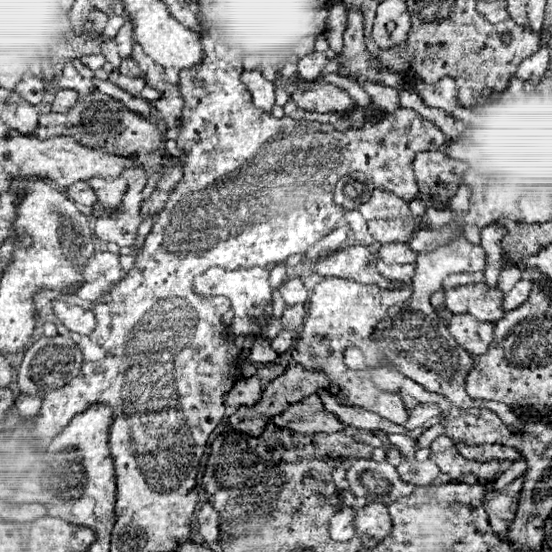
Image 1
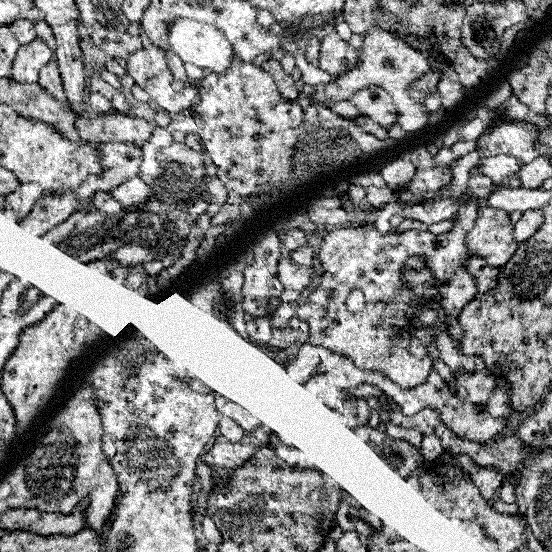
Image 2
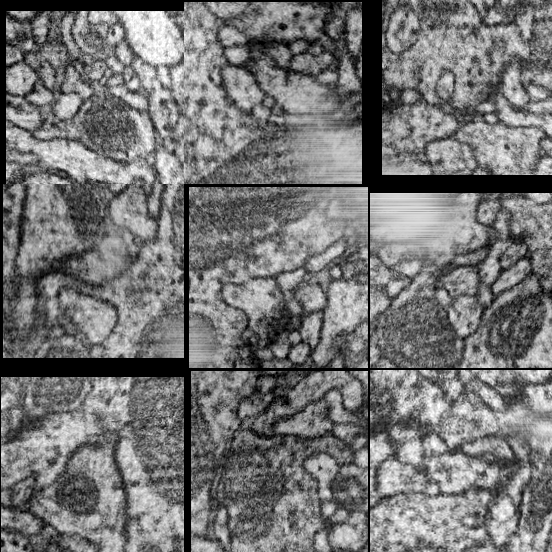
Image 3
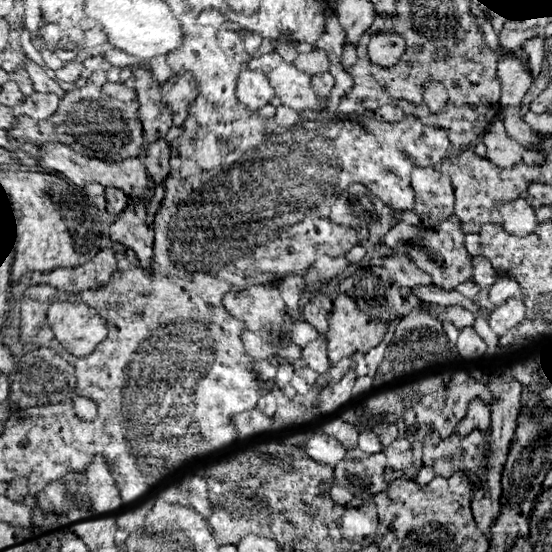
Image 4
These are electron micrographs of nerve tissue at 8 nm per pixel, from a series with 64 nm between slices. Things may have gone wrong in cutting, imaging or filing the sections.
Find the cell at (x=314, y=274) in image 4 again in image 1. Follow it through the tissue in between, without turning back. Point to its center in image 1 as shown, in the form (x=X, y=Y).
(x=333, y=241)

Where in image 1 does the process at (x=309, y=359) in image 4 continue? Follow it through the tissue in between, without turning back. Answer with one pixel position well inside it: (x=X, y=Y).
(x=293, y=317)

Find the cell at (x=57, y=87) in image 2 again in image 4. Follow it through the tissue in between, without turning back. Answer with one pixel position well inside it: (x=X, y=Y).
(x=13, y=95)

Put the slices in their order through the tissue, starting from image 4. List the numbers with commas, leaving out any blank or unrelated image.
4, 3, 1, 2

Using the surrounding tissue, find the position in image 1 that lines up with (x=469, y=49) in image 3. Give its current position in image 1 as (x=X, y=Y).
(x=473, y=48)

